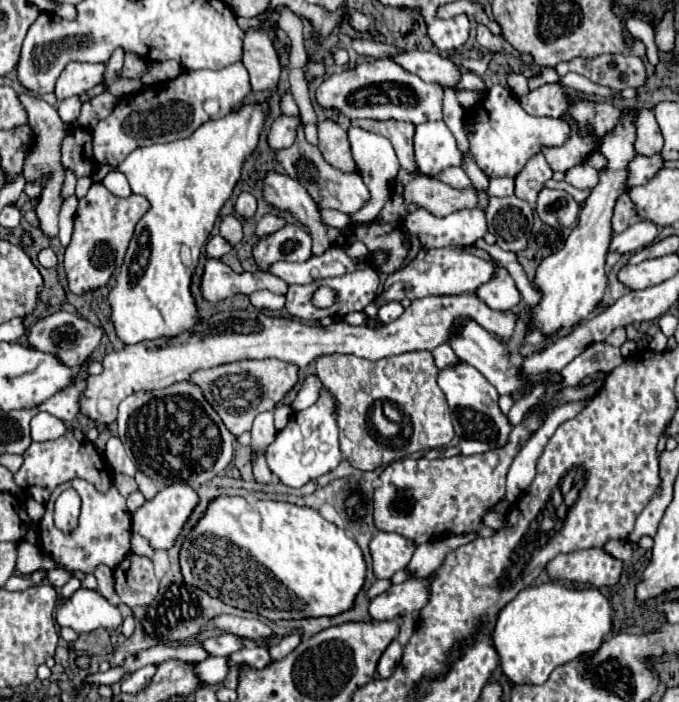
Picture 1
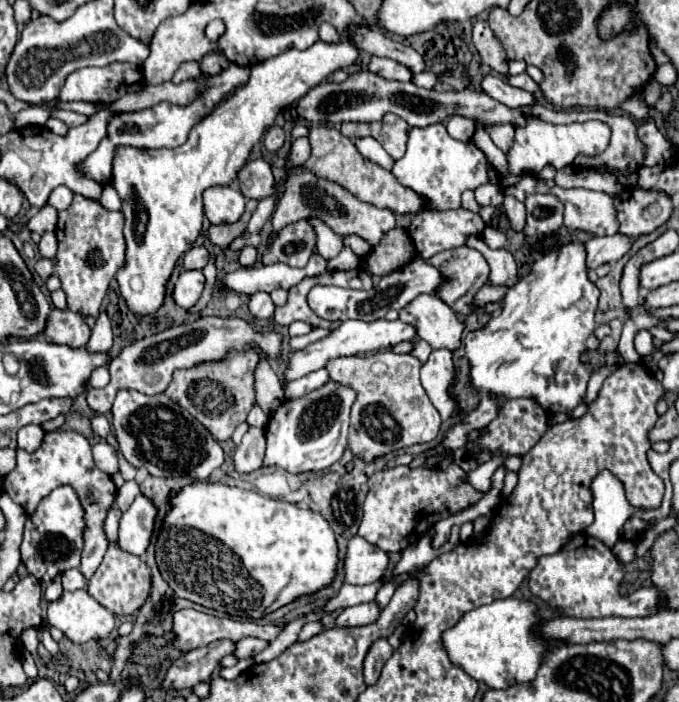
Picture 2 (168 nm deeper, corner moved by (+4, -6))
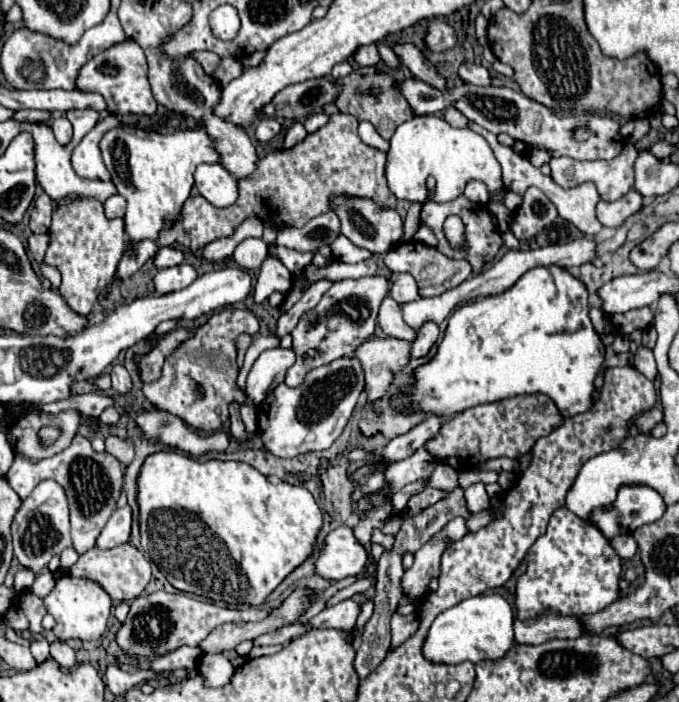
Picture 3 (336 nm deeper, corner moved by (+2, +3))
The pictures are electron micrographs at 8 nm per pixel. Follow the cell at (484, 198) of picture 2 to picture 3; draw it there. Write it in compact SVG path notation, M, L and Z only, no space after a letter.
M472 180L466 184L466 190L464 190L464 196L474 202L474 204L486 204L488 202L488 190L482 182L478 180Z

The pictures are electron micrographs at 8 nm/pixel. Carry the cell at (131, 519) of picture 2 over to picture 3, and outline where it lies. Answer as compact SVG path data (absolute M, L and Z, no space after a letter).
M130 506L114 510L108 524L102 528L100 536L96 538L96 548L110 550L114 546L120 546L120 544L128 542L128 538L130 538L130 520L132 520Z

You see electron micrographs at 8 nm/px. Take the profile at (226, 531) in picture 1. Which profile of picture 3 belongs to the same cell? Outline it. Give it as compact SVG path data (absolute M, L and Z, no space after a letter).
M154 452L146 456L140 474L138 474L138 508L140 508L140 544L144 554L160 568L160 572L166 576L166 580L176 588L192 594L200 594L206 598L212 598L214 602L226 602L226 604L250 604L260 606L268 594L296 568L300 566L312 552L312 546L316 542L316 534L322 528L322 512L318 510L318 504L314 502L312 494L302 488L288 482L272 484L266 480L264 474L260 474L256 468L252 468L246 462L232 462L232 460L194 460L190 456L184 456L180 452Z

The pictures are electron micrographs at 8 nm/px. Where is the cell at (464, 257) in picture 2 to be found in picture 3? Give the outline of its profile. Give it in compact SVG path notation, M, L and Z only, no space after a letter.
M406 240L406 242L400 242L398 246L394 246L384 256L384 264L392 272L410 272L414 276L416 284L418 284L418 294L422 298L426 298L426 296L440 296L442 292L460 286L472 272L470 264L466 260L450 260L442 252L438 252L436 248L426 246L422 242L416 242L416 240Z

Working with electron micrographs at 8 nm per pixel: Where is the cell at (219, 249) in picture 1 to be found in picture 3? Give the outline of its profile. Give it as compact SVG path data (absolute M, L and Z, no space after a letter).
M160 248L156 254L154 254L154 266L156 268L170 268L170 266L178 266L182 264L184 260L184 254L176 248Z

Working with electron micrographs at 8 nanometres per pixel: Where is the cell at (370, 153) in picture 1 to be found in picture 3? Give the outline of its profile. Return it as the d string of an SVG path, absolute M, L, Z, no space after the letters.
M360 122L358 132L360 132L360 140L362 140L364 144L374 146L374 148L378 148L378 150L382 150L382 152L386 152L388 142L386 142L378 132L376 132L376 128L374 128L370 122Z

